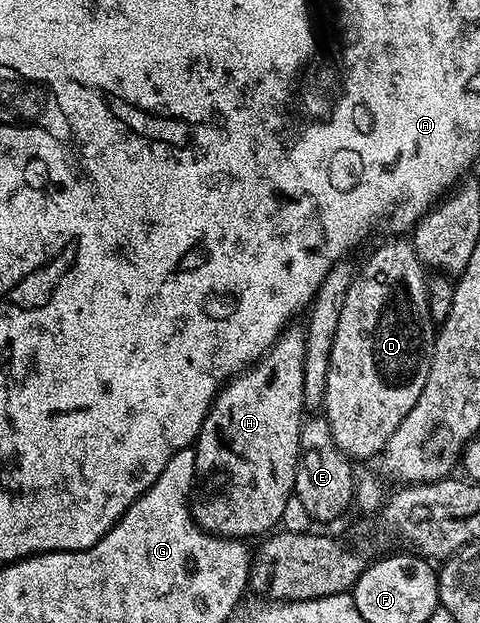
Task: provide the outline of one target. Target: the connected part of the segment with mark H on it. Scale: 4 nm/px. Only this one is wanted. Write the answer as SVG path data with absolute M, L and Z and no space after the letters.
M286 328L262 358L226 381L199 428L195 443L198 471L218 470L229 481L222 494L192 507L193 519L208 534L260 539L280 523L287 500L294 497L295 472L301 455L301 410L306 405L303 396L305 331L293 329Z

